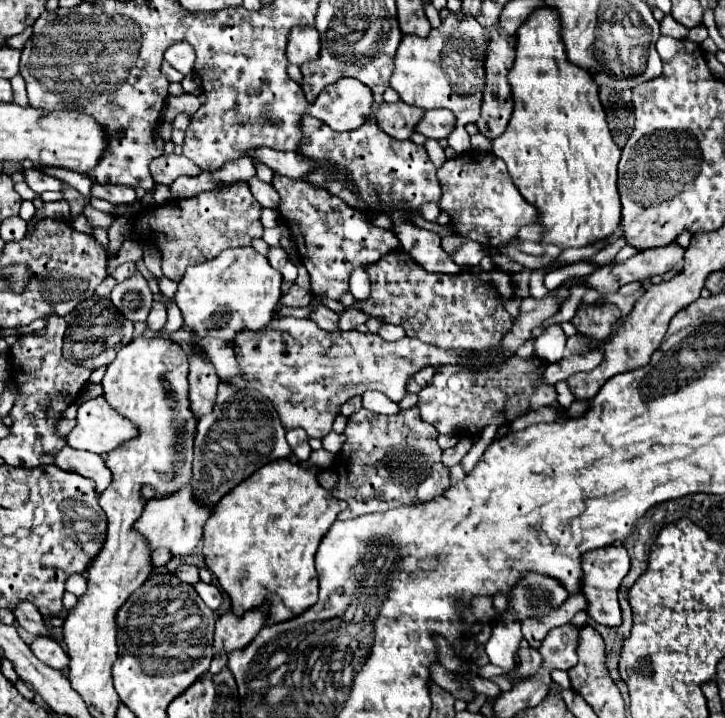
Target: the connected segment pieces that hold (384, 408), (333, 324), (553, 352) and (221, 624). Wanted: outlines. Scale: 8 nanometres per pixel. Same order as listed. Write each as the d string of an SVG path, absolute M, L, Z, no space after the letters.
M372 390L363 394L362 406L369 411L373 411L373 413L386 415L392 415L401 410L398 403L389 401L383 393Z
M317 307L313 309L313 313L309 313L309 319L315 321L321 329L325 331L331 331L331 329L337 329L337 313L327 309L327 307Z
M549 325L543 335L535 339L535 355L545 359L547 363L559 363L565 357L567 335L561 325Z
M257 607L245 617L235 617L231 611L227 611L223 617L217 619L215 625L215 651L221 651L221 645L225 653L231 653L235 649L245 649L249 641L261 631L261 627L267 621L267 609Z

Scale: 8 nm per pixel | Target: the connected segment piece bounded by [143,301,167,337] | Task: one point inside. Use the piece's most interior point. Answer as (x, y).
(158, 316)

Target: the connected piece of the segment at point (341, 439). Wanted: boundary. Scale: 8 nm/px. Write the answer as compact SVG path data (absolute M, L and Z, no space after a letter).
M331 431L327 437L323 437L323 449L331 451L331 453L339 453L343 443L345 443L345 435L339 435L335 431Z

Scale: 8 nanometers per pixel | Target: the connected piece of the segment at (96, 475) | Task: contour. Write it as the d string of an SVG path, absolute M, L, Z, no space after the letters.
M65 445L57 453L53 465L57 465L59 469L79 473L83 477L93 479L97 483L97 493L103 493L105 487L111 483L111 473L105 467L105 461L99 455L89 453L89 451L77 451L77 449Z

